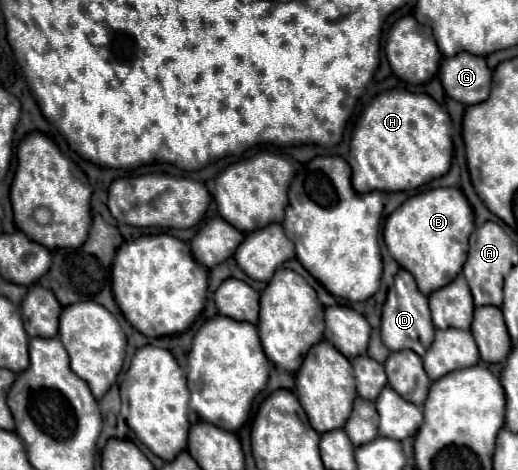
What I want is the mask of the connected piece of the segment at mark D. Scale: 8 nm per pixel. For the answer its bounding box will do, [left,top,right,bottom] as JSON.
[381,269,435,357]

